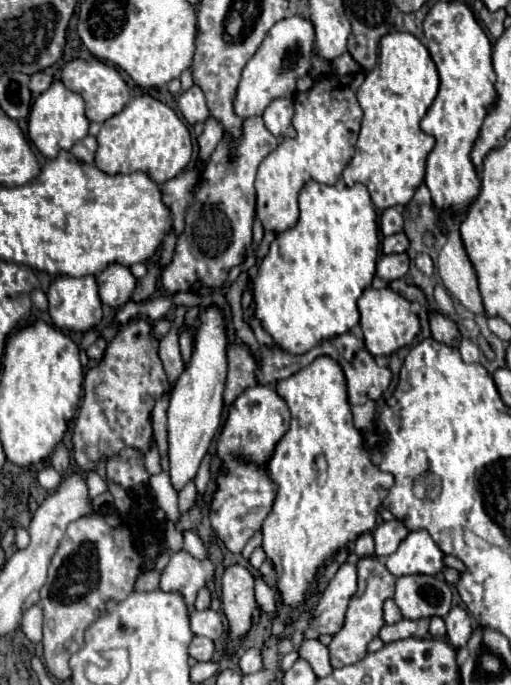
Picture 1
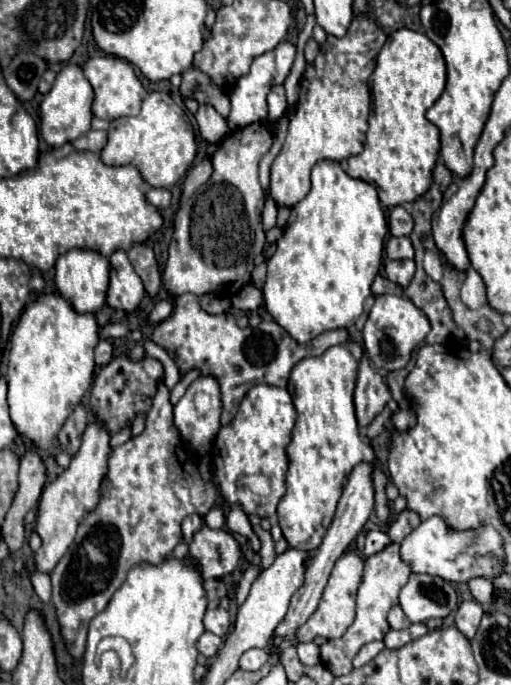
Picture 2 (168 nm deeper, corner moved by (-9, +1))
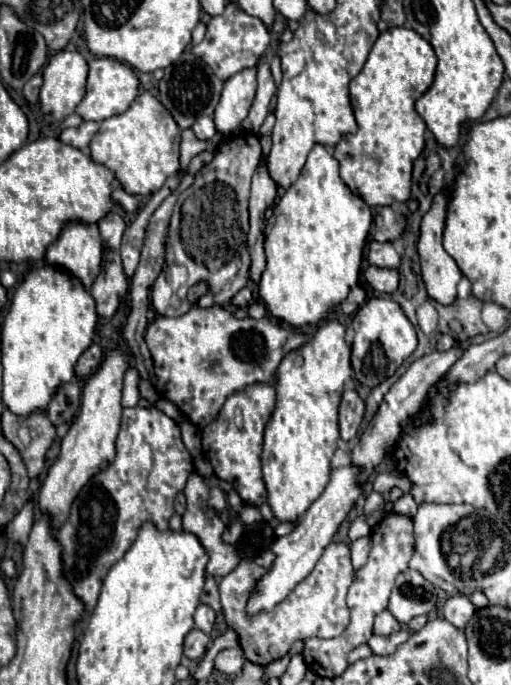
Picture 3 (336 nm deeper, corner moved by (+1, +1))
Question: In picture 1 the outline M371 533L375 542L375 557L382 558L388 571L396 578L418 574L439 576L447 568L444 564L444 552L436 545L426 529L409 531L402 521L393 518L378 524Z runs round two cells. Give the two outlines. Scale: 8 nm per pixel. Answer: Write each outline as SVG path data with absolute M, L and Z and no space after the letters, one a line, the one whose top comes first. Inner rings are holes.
M393 518L378 524L371 533L375 542L375 557L384 560L391 553L394 553L396 548L405 540L409 529L403 525L402 521Z
M418 529L409 531L396 551L383 561L396 578L418 574L439 576L447 568L444 556L430 533L426 529Z

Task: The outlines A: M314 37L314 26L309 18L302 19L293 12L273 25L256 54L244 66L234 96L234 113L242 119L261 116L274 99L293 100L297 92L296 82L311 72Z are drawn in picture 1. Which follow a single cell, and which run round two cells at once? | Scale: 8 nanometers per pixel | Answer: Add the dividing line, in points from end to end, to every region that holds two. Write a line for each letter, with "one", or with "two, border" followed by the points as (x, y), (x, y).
A: one

